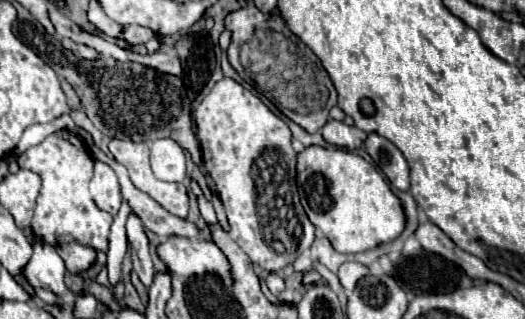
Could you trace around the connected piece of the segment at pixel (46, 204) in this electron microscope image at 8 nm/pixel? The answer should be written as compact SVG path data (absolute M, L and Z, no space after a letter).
M57 131L49 135L43 143L27 149L19 157L21 169L35 171L43 179L41 193L37 197L33 233L39 241L49 245L59 245L67 241L77 241L81 245L107 251L107 235L113 217L93 203L89 195L89 181L93 177L93 159L83 145L83 141L71 131Z

